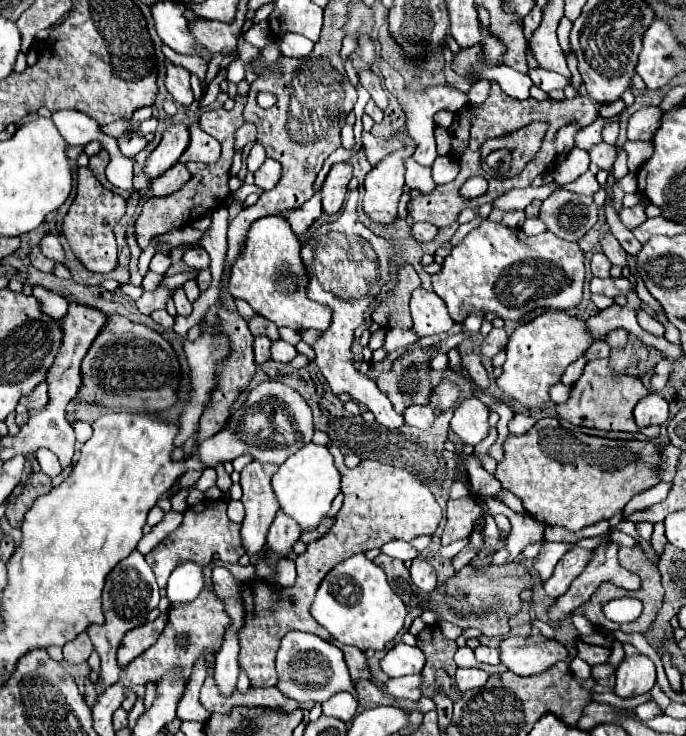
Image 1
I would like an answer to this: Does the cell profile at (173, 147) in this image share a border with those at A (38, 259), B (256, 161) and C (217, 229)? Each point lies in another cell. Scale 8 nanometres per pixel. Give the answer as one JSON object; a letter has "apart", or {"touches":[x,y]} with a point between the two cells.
{"A":"apart","B":"apart","C":"apart"}

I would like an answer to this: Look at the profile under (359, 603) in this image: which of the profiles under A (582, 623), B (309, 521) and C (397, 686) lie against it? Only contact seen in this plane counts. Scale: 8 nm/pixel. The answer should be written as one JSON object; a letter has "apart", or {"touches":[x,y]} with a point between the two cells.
{"A":"apart","B":"apart","C":"apart"}

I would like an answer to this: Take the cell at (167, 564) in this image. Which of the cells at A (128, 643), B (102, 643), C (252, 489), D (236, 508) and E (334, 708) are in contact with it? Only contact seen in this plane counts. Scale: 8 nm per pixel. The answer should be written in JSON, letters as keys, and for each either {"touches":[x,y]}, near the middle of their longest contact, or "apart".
{"A":"apart","B":{"touches":[152,571]},"C":{"touches":[241,539]},"D":{"touches":[228,516]},"E":"apart"}

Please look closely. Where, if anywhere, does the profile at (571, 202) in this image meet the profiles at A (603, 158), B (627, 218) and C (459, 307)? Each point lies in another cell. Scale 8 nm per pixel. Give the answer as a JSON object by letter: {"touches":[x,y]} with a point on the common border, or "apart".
{"A":"apart","B":"apart","C":{"touches":[561,238]}}

